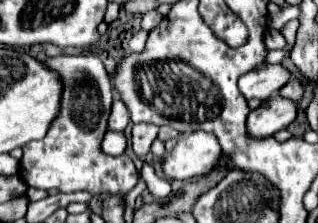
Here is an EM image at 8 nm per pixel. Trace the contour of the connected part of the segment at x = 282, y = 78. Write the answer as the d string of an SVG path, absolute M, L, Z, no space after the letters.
M262 64L260 68L254 68L248 74L240 76L238 88L246 100L266 100L272 92L278 92L290 78L292 74L282 64Z

